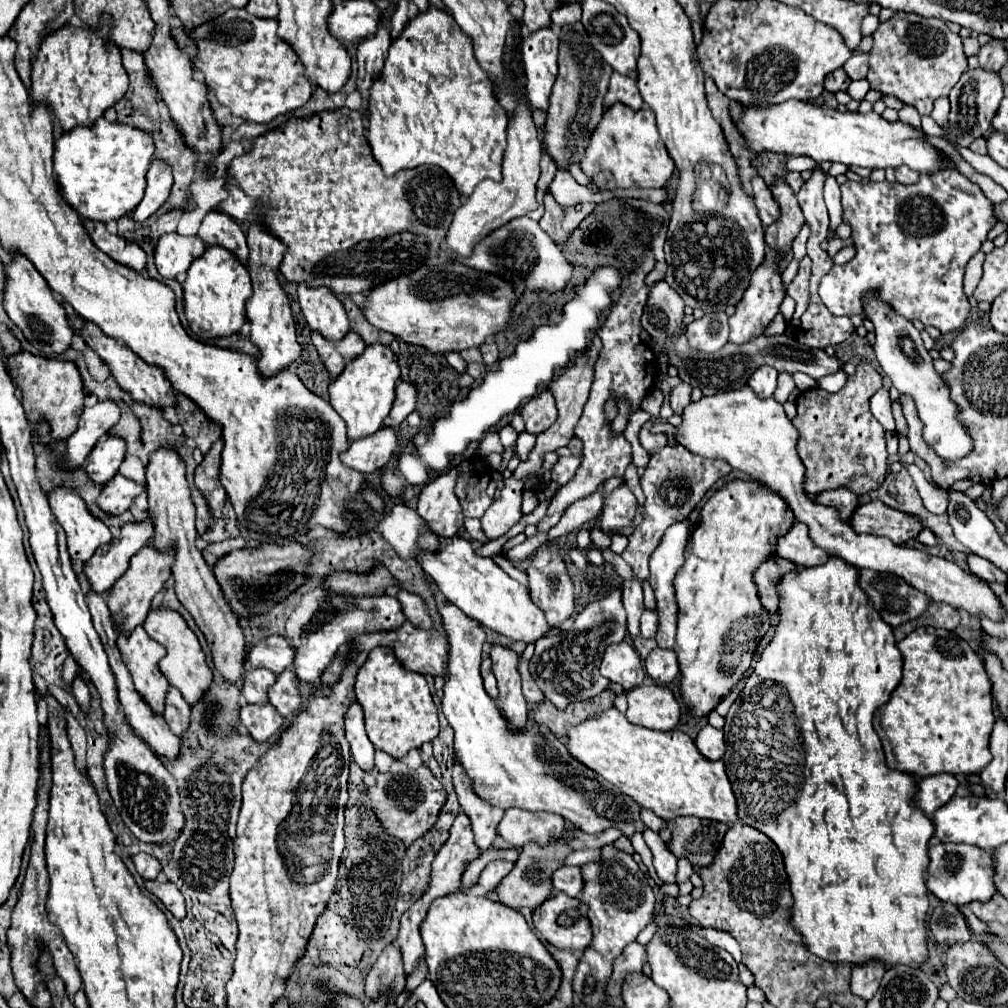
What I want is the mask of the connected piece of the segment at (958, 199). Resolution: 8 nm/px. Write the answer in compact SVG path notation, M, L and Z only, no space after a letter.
M957 169L921 175L917 185L847 181L841 185L841 205L843 223L853 229L851 239L857 253L849 263L835 265L821 279L819 297L827 309L833 315L861 315L865 319L863 295L881 289L881 301L885 301L897 315L903 315L909 321L919 319L923 325L933 325L943 335L959 331L969 315L969 301L963 293L965 265L979 251L989 229L997 223L993 203L983 195L979 185L971 183Z

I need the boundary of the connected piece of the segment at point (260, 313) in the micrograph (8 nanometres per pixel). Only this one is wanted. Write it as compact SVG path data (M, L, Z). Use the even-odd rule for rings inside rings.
M261 221L251 223L247 231L247 243L249 243L249 275L253 283L253 297L247 301L247 317L251 321L251 341L261 349L259 357L259 371L261 375L269 377L281 369L285 369L289 363L293 363L299 353L301 345L297 343L295 335L295 321L291 315L291 305L285 289L279 283L279 265L285 255L285 243L279 241Z

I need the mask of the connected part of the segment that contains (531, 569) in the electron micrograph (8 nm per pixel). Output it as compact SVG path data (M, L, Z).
M551 545L547 549L537 551L537 555L533 557L531 565L527 567L527 575L529 575L529 593L533 603L545 613L545 619L551 627L559 627L563 621L567 621L573 611L575 611L575 595L573 595L573 583L567 575L567 567L565 567L565 557L563 557L563 549L559 545Z

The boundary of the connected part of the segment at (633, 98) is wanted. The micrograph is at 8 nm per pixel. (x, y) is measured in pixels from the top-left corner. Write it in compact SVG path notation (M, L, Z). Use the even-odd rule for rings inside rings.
M613 73L611 75L611 83L609 83L609 91L605 95L605 107L613 105L613 103L625 103L631 109L641 109L643 107L643 97L637 89L637 81L629 75L621 75L621 73Z

